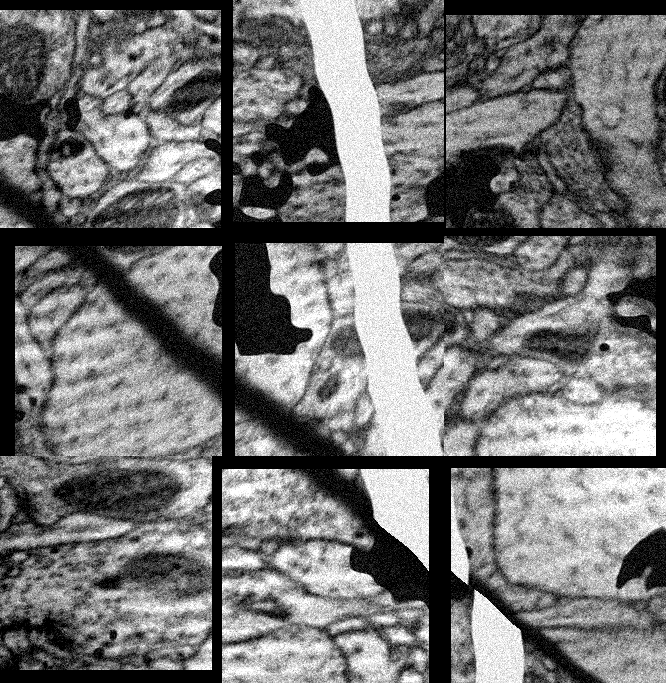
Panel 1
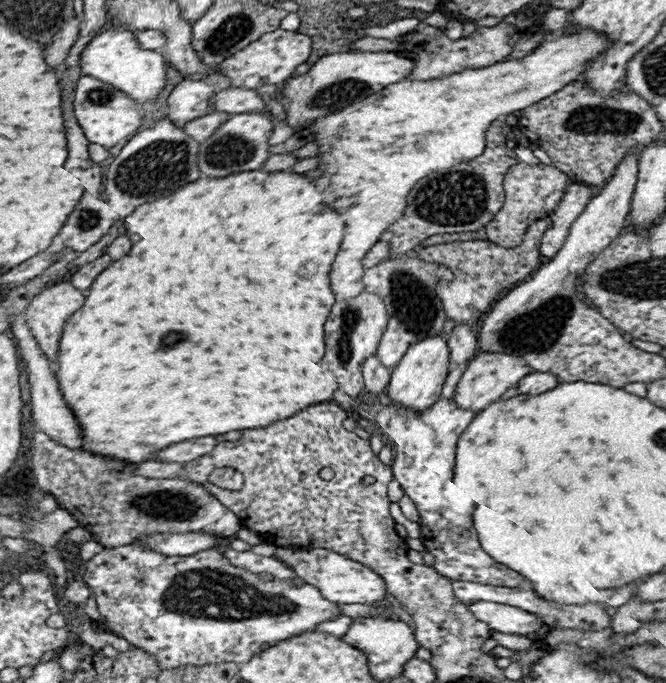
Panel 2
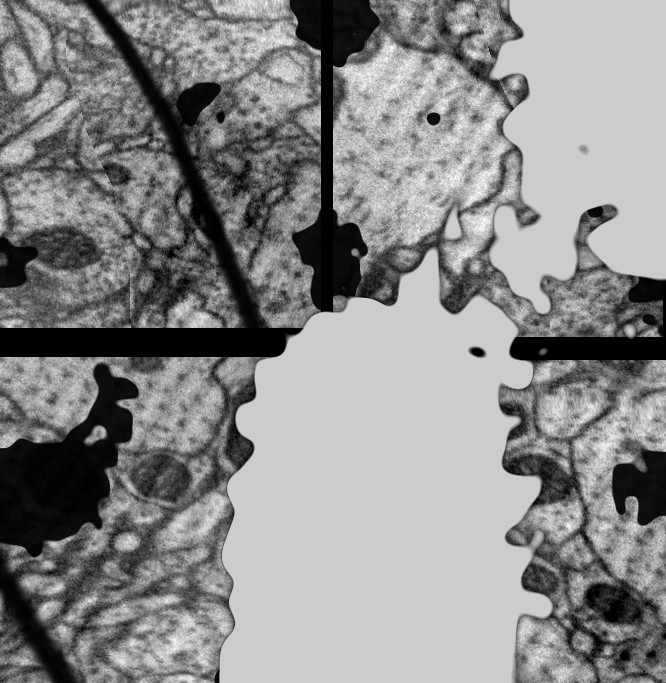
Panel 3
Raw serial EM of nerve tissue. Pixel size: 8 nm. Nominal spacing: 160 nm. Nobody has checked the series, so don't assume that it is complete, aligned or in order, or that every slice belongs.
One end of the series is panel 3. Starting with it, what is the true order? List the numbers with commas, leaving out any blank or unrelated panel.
3, 2, 1

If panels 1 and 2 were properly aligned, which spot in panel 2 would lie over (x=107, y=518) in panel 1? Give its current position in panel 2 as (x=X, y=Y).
(x=163, y=535)

